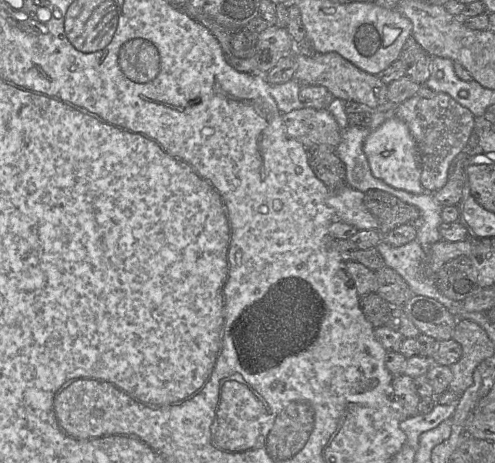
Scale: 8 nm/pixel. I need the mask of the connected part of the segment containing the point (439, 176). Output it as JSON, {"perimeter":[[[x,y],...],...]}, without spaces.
{"perimeter":[[[437,93],[430,99],[414,95],[395,107],[395,116],[406,123],[416,142],[421,164],[421,185],[425,192],[435,193],[446,185],[450,165],[468,144],[476,127],[476,118],[470,110],[445,93]]]}

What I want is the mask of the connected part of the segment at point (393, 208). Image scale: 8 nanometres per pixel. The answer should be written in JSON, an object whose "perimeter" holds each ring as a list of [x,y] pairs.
{"perimeter":[[[381,190],[364,193],[364,205],[379,223],[379,232],[384,235],[408,223],[415,223],[420,210],[399,198]]]}

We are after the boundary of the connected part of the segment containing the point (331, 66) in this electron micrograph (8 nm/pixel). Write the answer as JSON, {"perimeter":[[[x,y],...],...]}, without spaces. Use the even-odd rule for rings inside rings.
{"perimeter":[[[335,52],[306,57],[295,54],[296,71],[294,79],[301,84],[326,87],[336,99],[351,100],[376,108],[388,101],[387,85],[376,75],[369,74]]]}

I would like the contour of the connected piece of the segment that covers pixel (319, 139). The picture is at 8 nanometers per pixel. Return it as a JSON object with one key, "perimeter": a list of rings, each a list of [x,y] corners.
{"perimeter":[[[303,107],[282,113],[286,133],[307,150],[320,144],[336,148],[341,138],[341,128],[328,109]]]}

